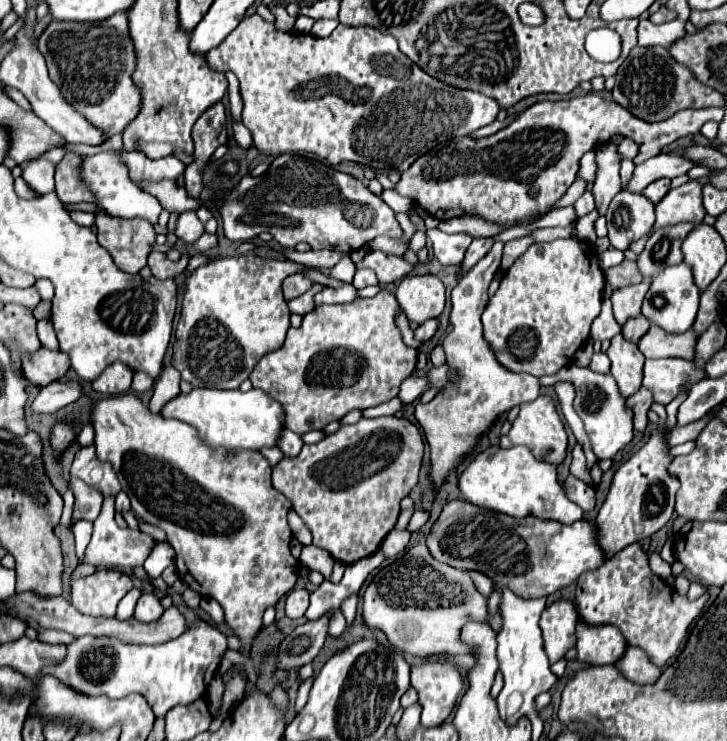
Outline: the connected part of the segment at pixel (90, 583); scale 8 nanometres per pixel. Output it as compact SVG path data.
M112 567L96 569L96 573L72 583L72 605L92 617L114 617L118 601L132 589L132 579Z

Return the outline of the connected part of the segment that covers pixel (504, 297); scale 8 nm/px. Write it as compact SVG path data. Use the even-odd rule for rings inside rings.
M576 237L554 239L550 243L534 243L504 273L498 291L488 301L488 307L482 313L484 337L490 347L494 347L498 361L504 367L510 367L510 371L524 371L534 377L554 375L564 365L568 365L574 359L574 353L588 341L590 325L600 313L604 285L604 273L590 245L580 243Z

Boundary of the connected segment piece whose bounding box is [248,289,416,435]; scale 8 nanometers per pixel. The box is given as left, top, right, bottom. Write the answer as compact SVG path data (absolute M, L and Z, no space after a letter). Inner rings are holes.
M386 289L372 299L320 305L304 315L298 329L288 329L284 345L266 353L248 379L284 407L286 427L298 435L322 429L352 409L386 403L416 367L416 349L402 343L394 323L396 311L398 301Z

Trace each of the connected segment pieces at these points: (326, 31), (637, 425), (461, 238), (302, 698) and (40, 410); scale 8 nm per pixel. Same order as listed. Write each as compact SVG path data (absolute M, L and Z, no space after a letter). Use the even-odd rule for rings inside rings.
M320 19L315 21L310 34L315 37L327 37L337 27L338 20L335 19Z
M642 387L640 391L636 391L636 395L630 395L630 397L626 399L626 405L628 405L628 407L632 409L632 413L634 413L634 429L640 431L640 433L644 433L644 429L646 429L646 423L648 423L646 413L648 413L652 401L654 401L654 399L652 399L652 393L650 393L646 387Z
M428 229L428 239L432 239L434 255L442 265L460 265L468 245L472 243L472 237L468 233L448 235L440 229Z
M312 676L312 677L308 678L307 680L305 680L300 685L300 687L298 688L297 698L296 698L296 701L295 701L296 715L301 711L301 709L306 704L306 702L308 700L308 695L309 695L310 689L313 685L313 682L314 682L314 676Z
M50 383L40 389L36 399L28 407L32 413L48 415L48 413L56 413L58 409L76 401L80 395L82 395L82 391L80 391L78 383Z

